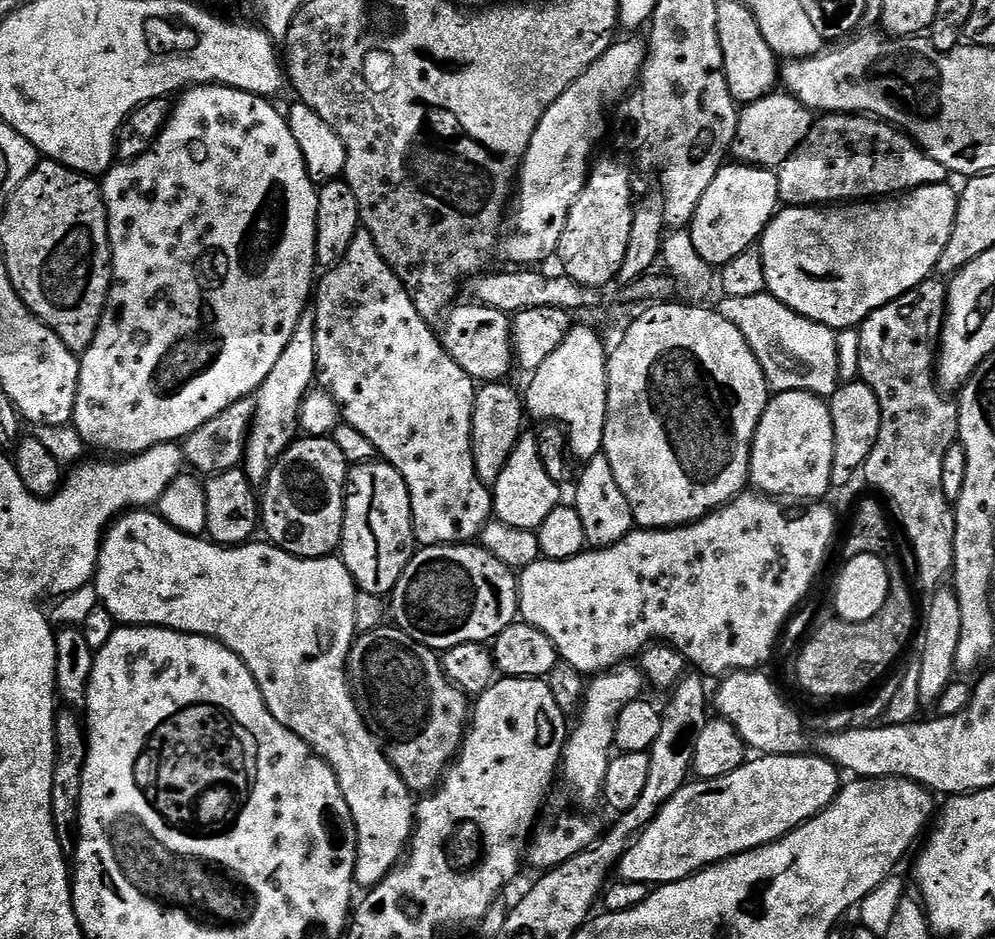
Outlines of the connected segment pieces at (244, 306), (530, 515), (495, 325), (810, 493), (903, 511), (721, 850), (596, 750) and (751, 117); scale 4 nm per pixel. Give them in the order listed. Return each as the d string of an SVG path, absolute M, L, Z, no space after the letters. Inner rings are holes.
M198 84L175 101L172 117L152 144L150 151L137 160L117 163L102 176L104 206L108 210L108 241L112 247L112 288L108 304L100 319L94 342L80 356L78 398L72 424L89 449L120 452L121 457L137 456L155 444L183 441L198 426L210 422L226 406L247 400L266 382L266 374L274 370L278 357L294 334L294 326L302 318L314 296L316 262L316 219L320 198L317 185L308 177L306 162L294 134L290 134L285 113L275 108L271 99L255 96L221 84Z
M521 435L518 446L514 446L514 454L510 454L510 462L506 462L506 470L498 474L498 482L494 486L494 516L495 519L506 522L510 526L535 530L542 522L546 522L546 514L550 514L550 510L557 508L562 497L555 478L548 473L548 468L540 457L540 448L536 445L535 438L528 435Z
M479 302L457 303L443 317L444 349L477 382L500 382L511 368L514 368L514 349L512 347L512 316L500 309L490 308Z
M790 390L789 392L775 393L769 399L766 410L762 414L762 418L758 422L758 430L752 439L752 449L750 450L750 462L748 463L748 478L751 487L757 493L773 498L785 498L789 496L792 500L804 500L803 502L816 502L832 488L832 467L834 466L834 422L830 418L830 410L828 409L828 400L822 396L816 396L813 392L803 392L802 390Z
M929 278L914 286L914 290L871 312L858 328L859 379L863 380L866 386L870 386L870 390L874 390L874 395L878 397L878 406L882 410L878 442L874 442L870 458L866 458L862 480L881 492L879 495L890 505L894 520L896 515L895 523L904 527L904 536L912 547L913 558L916 559L916 576L920 579L921 586L928 588L927 590L941 587L951 577L954 562L956 514L942 490L942 462L946 458L946 450L950 450L950 446L957 443L960 435L960 406L955 399L942 394L934 371L947 303L948 284L940 278Z
M797 754L795 756L769 756L761 755L759 758L749 759L741 764L738 770L734 770L730 775L722 778L714 778L713 780L697 779L696 784L693 782L685 783L683 788L678 790L678 794L674 794L674 798L670 798L660 808L660 813L654 817L645 828L640 829L640 835L633 839L632 845L624 852L618 861L618 874L620 880L629 880L630 882L642 882L649 886L659 886L661 884L673 884L687 876L693 876L694 873L700 872L709 864L717 864L720 860L728 860L732 856L737 856L743 852L749 852L751 848L760 848L763 844L774 842L778 838L782 838L786 833L792 832L798 825L806 823L810 818L814 818L823 808L830 806L832 799L836 797L836 793L842 787L841 773L835 764L829 762L825 756L819 754Z
M625 662L607 672L593 675L587 681L582 703L578 709L580 721L574 724L570 735L564 741L562 776L568 788L584 804L592 804L601 799L604 778L608 769L610 753L614 748L614 725L618 714L630 702L641 699L640 692L646 688L644 673L635 663Z
M773 91L758 102L745 105L737 115L736 130L730 145L731 157L739 163L755 167L778 168L801 144L813 123L814 114L811 109L787 91Z

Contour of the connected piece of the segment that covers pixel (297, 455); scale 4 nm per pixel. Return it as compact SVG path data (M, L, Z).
M305 435L293 440L292 445L278 458L274 470L270 470L268 481L262 485L260 511L263 531L268 531L267 539L291 556L301 556L307 560L333 555L340 547L344 529L344 494L348 486L349 467L342 450L338 450L336 443L328 436Z

